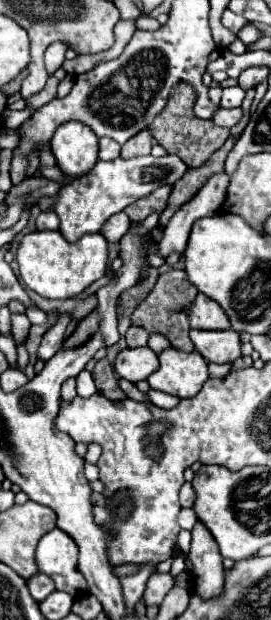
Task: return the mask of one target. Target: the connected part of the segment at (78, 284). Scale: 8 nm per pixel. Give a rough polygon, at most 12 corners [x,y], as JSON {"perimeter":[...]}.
{"perimeter":[[101,234],[19,240],[19,276],[43,298],[75,298],[107,272]]}

